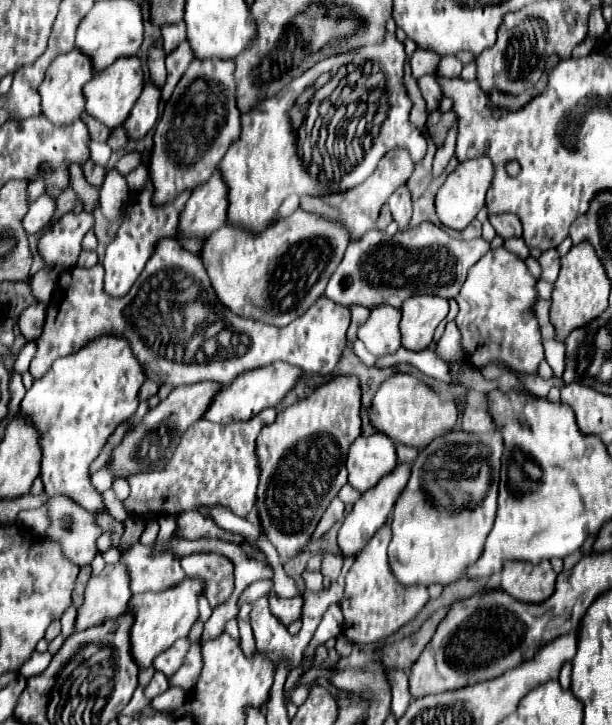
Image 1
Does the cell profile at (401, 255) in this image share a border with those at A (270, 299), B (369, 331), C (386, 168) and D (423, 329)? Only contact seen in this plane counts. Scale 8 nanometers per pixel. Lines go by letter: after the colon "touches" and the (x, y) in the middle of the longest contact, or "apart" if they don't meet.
A: touches (336, 267)
B: touches (385, 304)
C: touches (363, 234)
D: touches (423, 294)

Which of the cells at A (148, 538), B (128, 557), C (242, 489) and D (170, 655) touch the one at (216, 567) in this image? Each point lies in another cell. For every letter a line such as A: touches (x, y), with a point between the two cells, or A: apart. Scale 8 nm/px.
A: apart
B: touches (182, 568)
C: apart
D: apart

